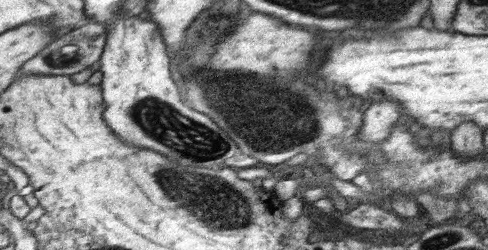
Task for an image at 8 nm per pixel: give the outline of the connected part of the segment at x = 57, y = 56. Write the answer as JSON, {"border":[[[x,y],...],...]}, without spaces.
{"border":[[[91,20],[90,24],[78,28],[78,30],[72,29],[66,32],[66,34],[58,36],[45,50],[42,50],[38,55],[34,56],[33,59],[30,59],[29,62],[26,62],[25,66],[18,72],[16,78],[32,75],[42,76],[42,74],[48,76],[70,76],[83,71],[98,62],[105,46],[106,33],[104,24],[94,22],[94,20]]]}

